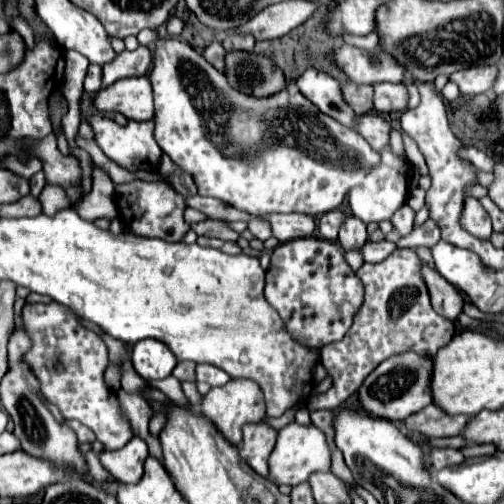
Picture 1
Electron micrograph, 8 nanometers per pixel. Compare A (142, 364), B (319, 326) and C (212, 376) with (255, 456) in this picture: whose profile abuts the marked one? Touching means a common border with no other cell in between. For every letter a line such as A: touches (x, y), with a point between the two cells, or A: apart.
A: apart
B: apart
C: apart

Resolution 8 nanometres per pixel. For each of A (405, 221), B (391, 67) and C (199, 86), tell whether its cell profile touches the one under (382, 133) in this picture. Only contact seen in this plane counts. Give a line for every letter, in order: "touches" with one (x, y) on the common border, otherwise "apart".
A: apart
B: apart
C: touches (364, 139)

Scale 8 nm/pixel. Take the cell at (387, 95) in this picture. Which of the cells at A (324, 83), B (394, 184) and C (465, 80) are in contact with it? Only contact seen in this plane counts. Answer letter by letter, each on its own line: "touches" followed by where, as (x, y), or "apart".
A: apart
B: apart
C: apart

